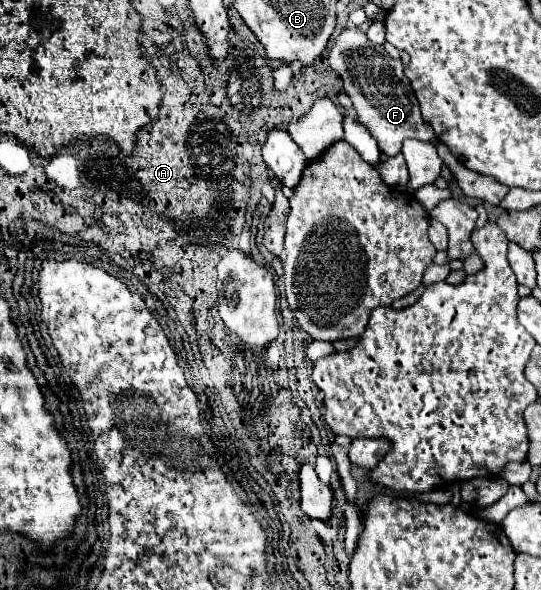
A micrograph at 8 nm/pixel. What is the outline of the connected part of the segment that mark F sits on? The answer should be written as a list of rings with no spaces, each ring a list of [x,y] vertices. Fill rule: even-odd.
[[[357,27],[345,29],[335,39],[335,45],[329,53],[329,65],[345,81],[343,89],[353,101],[357,119],[371,131],[383,153],[387,153],[389,157],[397,155],[407,137],[419,141],[433,141],[435,131],[421,117],[419,101],[413,93],[409,79],[403,73],[401,61],[391,59],[381,45],[373,45],[367,35],[361,33]]]

